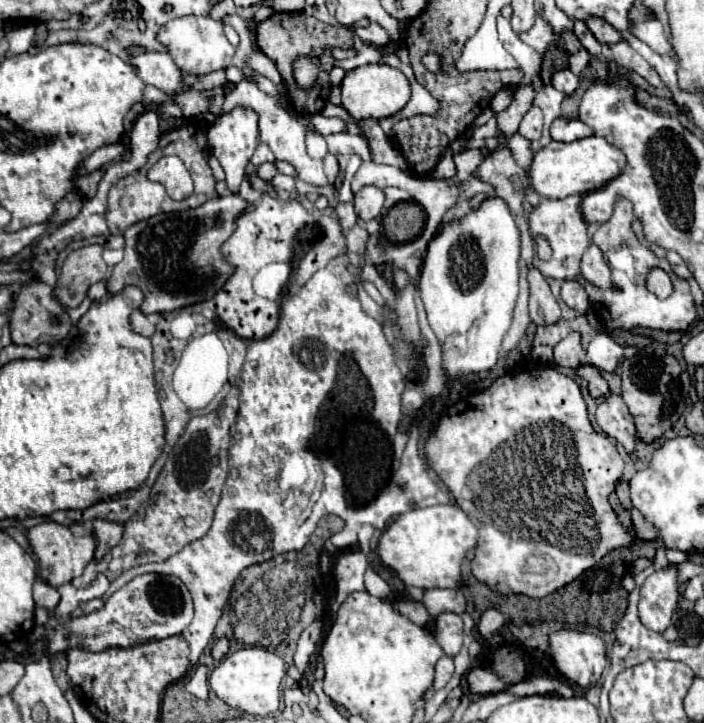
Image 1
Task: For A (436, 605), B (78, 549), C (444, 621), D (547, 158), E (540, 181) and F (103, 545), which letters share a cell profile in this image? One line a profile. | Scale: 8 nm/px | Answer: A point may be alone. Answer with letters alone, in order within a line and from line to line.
A
B
C
D E
F

